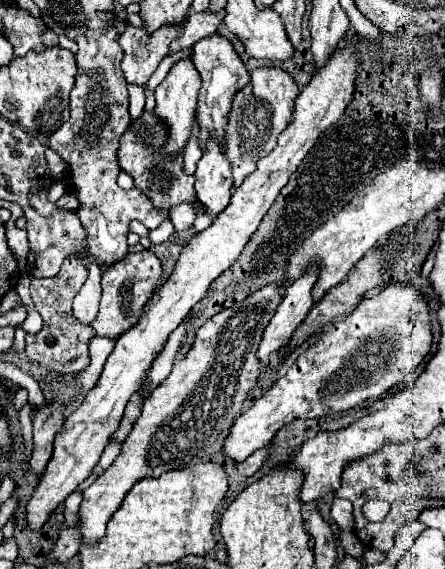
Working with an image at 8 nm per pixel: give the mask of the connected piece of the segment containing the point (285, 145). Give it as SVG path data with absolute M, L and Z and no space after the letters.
M346 44L344 48L346 50L336 50L328 60L328 64L320 68L306 84L306 88L298 94L292 112L292 124L288 126L288 130L284 130L278 136L278 144L274 152L258 160L256 172L252 172L242 182L242 186L234 190L230 204L218 214L218 218L206 230L202 230L200 234L188 240L174 268L174 274L166 284L160 286L160 290L148 302L148 306L140 316L140 322L116 340L116 346L104 364L98 384L86 394L80 408L66 418L60 434L56 436L52 458L26 506L26 528L30 532L40 532L44 524L50 520L52 512L68 498L68 494L72 494L76 486L90 476L90 472L100 460L102 450L110 440L110 434L120 424L126 402L140 388L140 382L148 372L148 368L152 366L154 356L164 348L168 334L182 322L184 316L188 316L192 306L206 296L208 286L226 268L230 268L236 262L242 248L256 232L258 224L274 204L276 196L288 184L288 178L304 160L304 156L314 146L318 136L342 116L344 108L352 100L356 68L360 58L358 50L352 44Z

